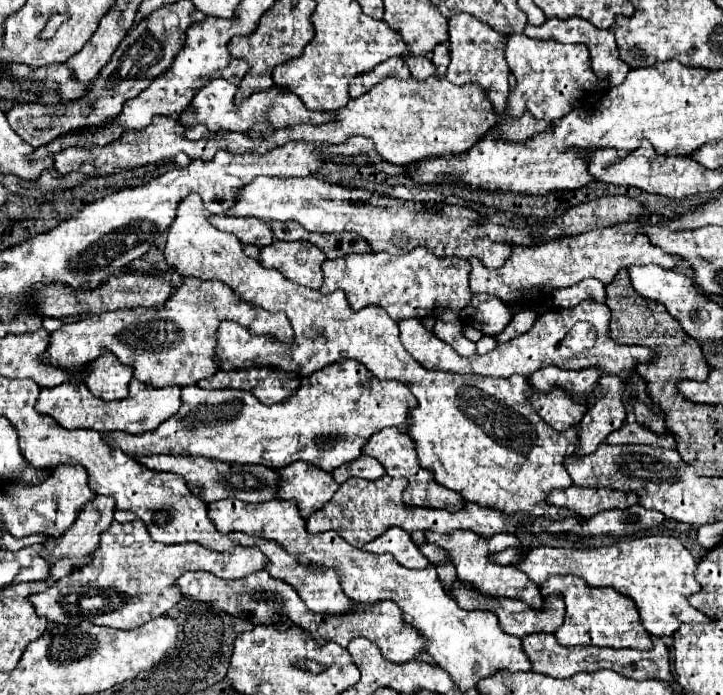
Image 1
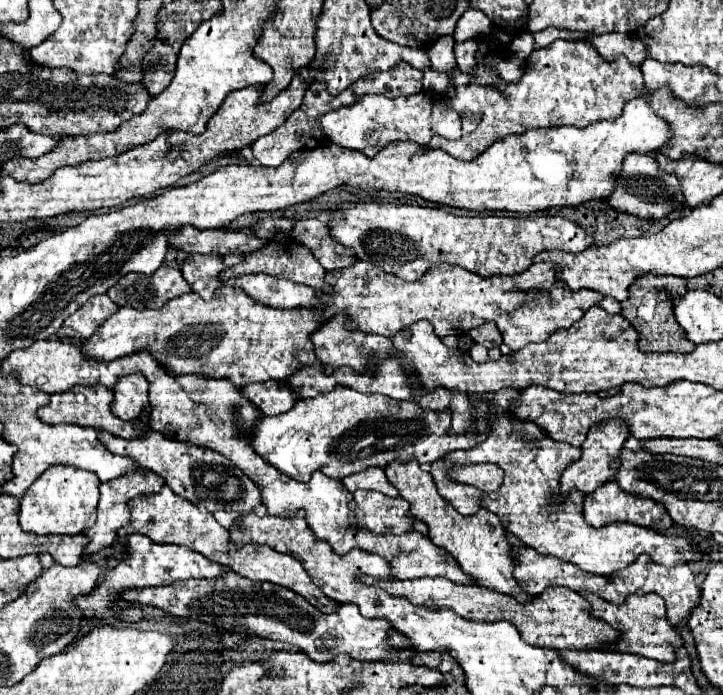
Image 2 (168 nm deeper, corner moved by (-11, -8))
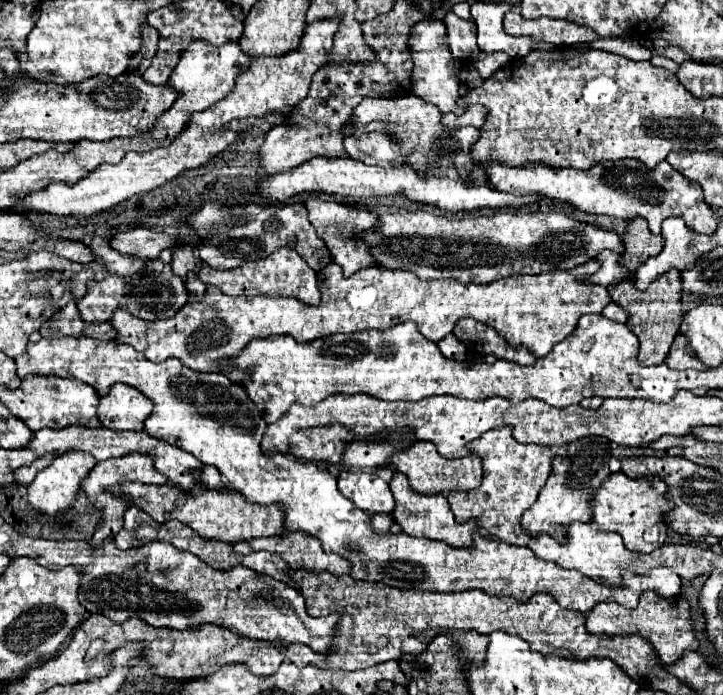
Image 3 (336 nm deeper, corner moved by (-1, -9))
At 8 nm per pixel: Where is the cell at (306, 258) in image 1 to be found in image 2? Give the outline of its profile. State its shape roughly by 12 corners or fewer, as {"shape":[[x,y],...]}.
{"shape":[[268,243],[220,279],[250,273],[326,291],[324,267],[300,243]]}

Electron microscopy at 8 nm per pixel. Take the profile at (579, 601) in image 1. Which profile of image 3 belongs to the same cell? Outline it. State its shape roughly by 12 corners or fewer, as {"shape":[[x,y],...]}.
{"shape":[[652,590],[634,610],[614,602],[586,614],[590,634],[638,634],[662,664],[698,648],[682,596]]}

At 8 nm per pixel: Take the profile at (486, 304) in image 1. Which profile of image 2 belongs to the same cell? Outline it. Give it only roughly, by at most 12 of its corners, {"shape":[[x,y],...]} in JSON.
{"shape":[[484,323],[468,331],[474,343],[488,349],[502,345],[496,323]]}

